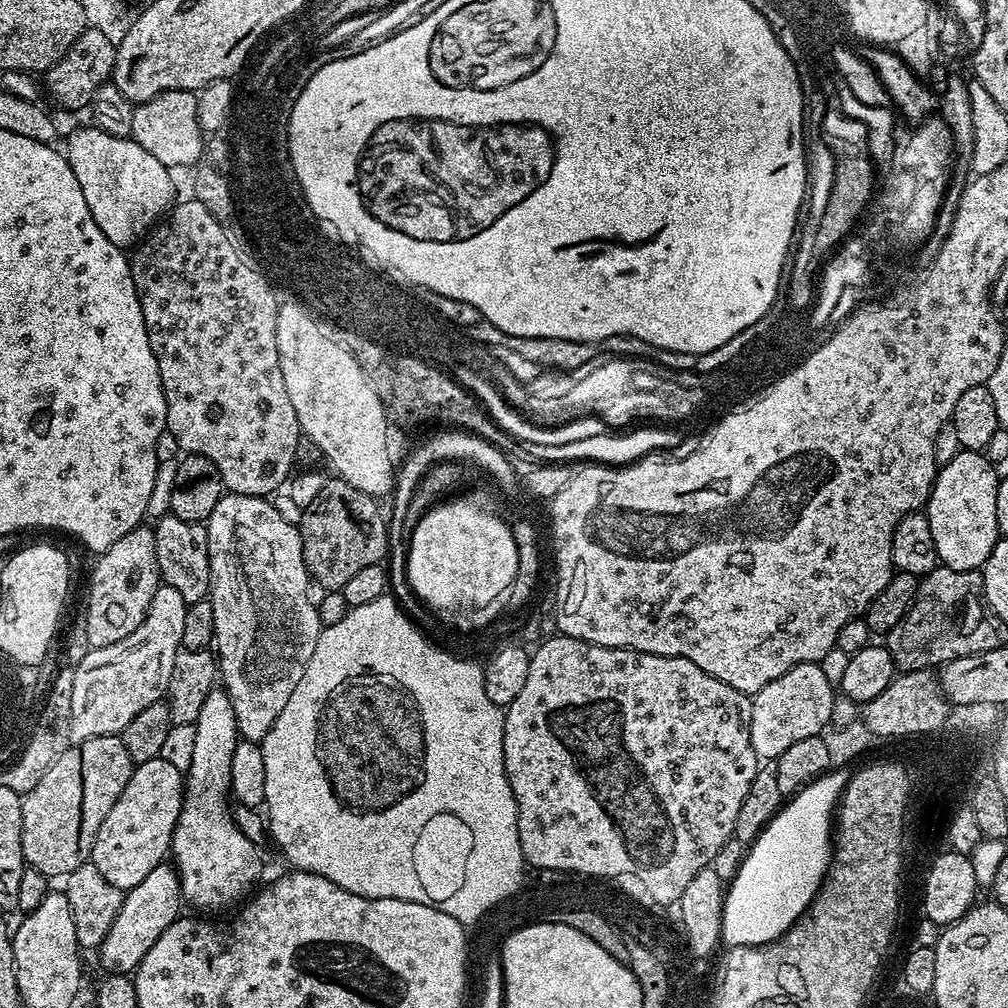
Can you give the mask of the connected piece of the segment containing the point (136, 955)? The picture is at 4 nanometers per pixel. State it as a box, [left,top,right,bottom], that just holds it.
[98,862,182,973]

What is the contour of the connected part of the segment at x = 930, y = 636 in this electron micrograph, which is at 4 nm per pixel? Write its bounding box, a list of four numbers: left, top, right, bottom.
[886,566,1006,673]

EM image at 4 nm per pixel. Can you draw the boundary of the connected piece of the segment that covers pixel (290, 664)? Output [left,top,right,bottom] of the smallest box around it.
[208,494,320,742]

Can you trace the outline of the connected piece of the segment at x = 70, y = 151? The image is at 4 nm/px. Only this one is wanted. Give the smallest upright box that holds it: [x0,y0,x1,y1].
[64,126,176,249]

